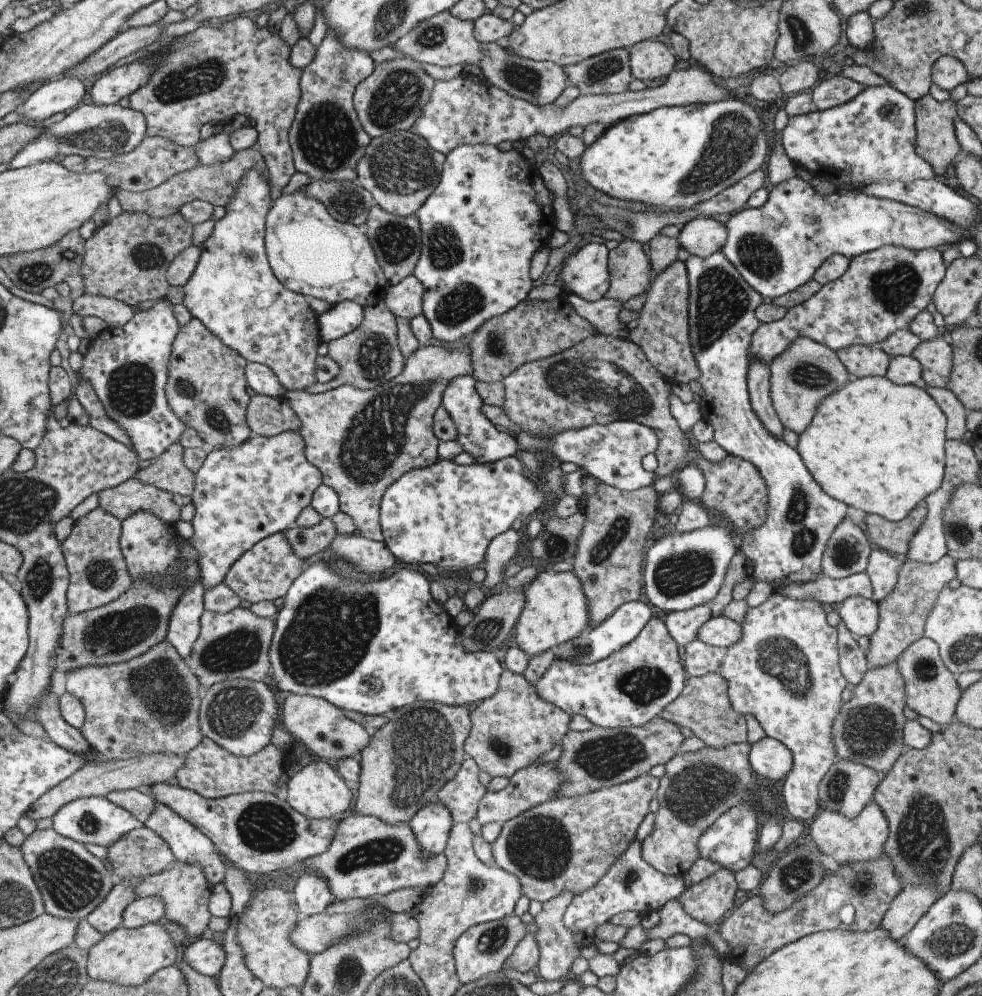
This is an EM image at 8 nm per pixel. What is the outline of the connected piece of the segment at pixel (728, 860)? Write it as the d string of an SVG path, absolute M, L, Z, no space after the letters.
M738 805L724 812L713 821L699 837L696 847L698 855L709 860L717 861L723 868L736 872L750 864L756 854L756 840L758 839L759 820L757 811L750 805Z

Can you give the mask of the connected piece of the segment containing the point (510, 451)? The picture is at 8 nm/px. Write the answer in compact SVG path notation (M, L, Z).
M473 376L457 377L448 382L442 394L442 405L453 421L457 444L463 453L469 453L472 456L473 463L492 463L502 458L517 456L518 442L512 432L493 425L481 413L482 400L475 390L475 383Z

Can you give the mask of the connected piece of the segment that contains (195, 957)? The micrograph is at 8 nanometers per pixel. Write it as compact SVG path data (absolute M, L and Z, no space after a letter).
M210 939L193 940L182 954L183 961L194 971L214 978L224 963L223 949Z

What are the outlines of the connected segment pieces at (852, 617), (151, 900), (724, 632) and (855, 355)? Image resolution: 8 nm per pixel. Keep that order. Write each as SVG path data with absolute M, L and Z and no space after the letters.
M848 596L848 599L837 603L834 608L840 616L840 622L856 638L870 637L875 632L879 613L877 605L871 599Z
M145 897L132 900L122 912L121 926L136 929L146 924L161 922L164 904L159 897Z
M723 615L709 617L696 634L698 641L714 647L726 647L740 637L740 626Z
M851 345L836 352L851 378L883 377L890 357L874 345Z

